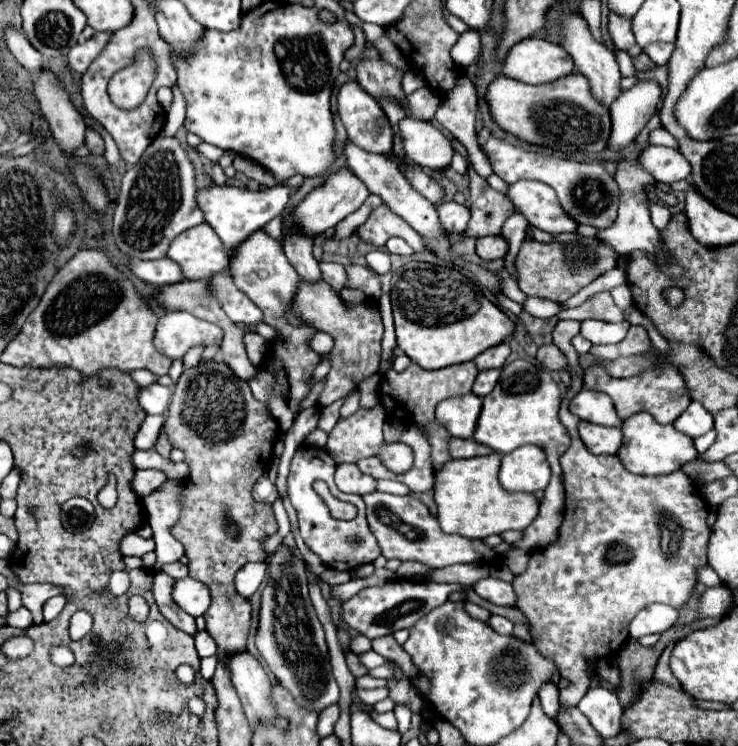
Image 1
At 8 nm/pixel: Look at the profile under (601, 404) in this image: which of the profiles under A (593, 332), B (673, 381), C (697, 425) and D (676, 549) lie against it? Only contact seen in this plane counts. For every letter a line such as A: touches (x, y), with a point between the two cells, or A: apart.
A: apart
B: touches (609, 398)
C: apart
D: touches (569, 405)

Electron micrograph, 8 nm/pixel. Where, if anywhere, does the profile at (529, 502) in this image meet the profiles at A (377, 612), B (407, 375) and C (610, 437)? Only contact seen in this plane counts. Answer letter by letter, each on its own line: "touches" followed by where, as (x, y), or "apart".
A: apart
B: touches (443, 465)
C: apart

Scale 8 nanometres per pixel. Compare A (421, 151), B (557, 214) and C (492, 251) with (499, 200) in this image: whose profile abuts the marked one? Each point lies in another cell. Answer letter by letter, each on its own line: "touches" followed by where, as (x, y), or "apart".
A: touches (452, 145)
B: touches (510, 201)
C: touches (487, 235)

